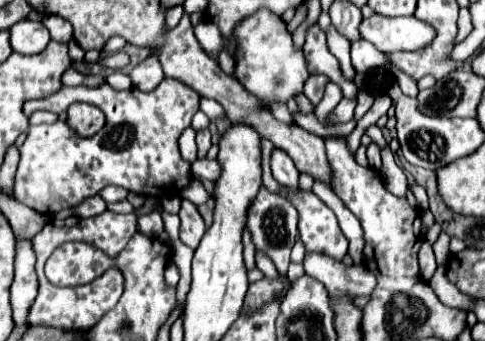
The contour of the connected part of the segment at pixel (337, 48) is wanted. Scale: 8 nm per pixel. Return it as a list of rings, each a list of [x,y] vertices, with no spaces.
[[[333,27],[327,29],[327,45],[329,45],[329,51],[339,59],[341,67],[343,67],[343,75],[347,75],[349,79],[353,79],[355,75],[355,69],[351,65],[351,59],[349,59],[349,41],[343,39],[343,35],[339,35]]]

